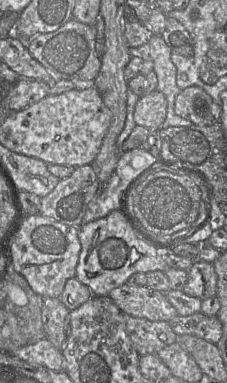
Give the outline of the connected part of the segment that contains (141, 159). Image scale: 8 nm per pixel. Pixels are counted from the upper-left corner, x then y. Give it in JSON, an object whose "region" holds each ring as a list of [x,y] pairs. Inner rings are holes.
{"region":[[[143,149],[123,152],[115,168],[115,173],[120,177],[120,190],[131,189],[157,162],[158,160],[152,154]]]}

